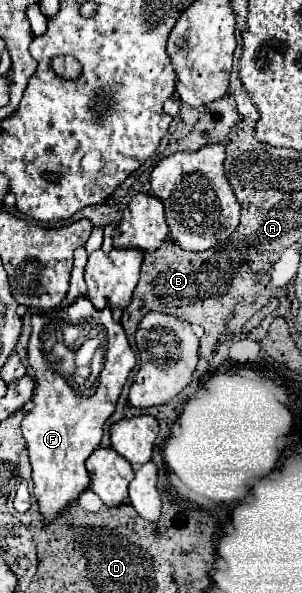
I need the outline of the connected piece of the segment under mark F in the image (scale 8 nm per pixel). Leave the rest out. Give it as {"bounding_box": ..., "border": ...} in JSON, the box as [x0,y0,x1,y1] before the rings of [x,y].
{"bounding_box":[22,311,136,523],"border":[[[52,311],[46,315],[32,315],[32,337],[28,343],[28,363],[36,379],[34,407],[22,421],[22,435],[28,445],[30,465],[32,465],[32,481],[34,481],[34,497],[40,505],[40,513],[44,523],[50,523],[64,511],[70,503],[74,503],[82,491],[90,487],[90,477],[84,467],[84,461],[98,449],[104,423],[114,413],[116,401],[122,393],[122,387],[136,365],[134,351],[128,345],[124,329],[120,323],[112,319],[112,311],[90,311],[90,319],[100,323],[106,329],[106,361],[98,377],[98,387],[94,391],[78,391],[74,385],[64,379],[58,367],[52,367],[52,347],[56,345],[54,333],[64,323],[64,313]]]}

